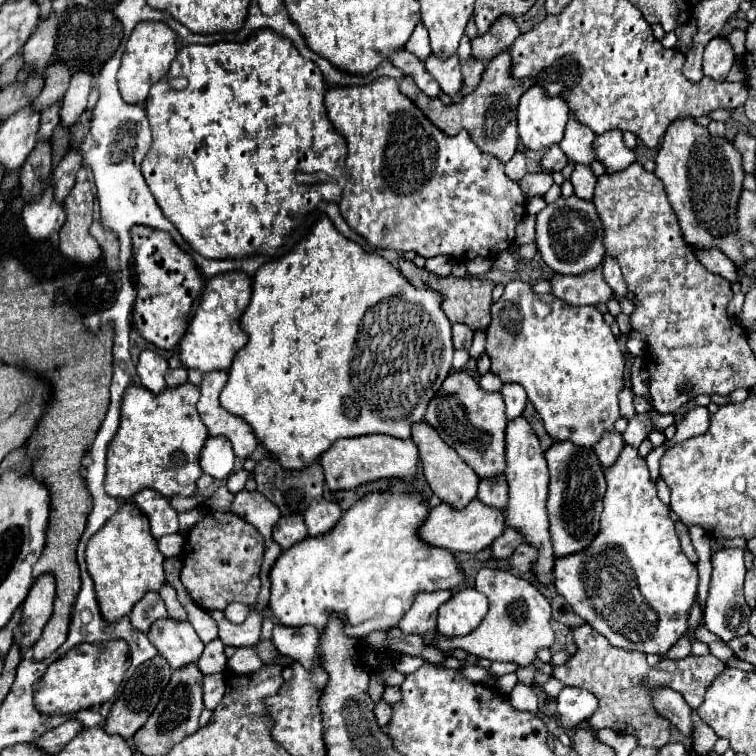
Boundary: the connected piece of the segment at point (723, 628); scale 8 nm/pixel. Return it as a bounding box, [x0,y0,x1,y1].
[704,548,750,642]

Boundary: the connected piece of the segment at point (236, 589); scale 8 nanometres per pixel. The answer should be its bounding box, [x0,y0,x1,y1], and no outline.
[170,494,266,610]

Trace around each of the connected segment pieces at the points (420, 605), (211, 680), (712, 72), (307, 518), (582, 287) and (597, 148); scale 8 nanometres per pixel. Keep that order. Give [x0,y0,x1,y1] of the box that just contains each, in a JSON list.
[[398,590,452,636],[204,674,226,710],[704,36,734,80],[304,500,342,536],[552,266,612,306],[592,128,636,174]]

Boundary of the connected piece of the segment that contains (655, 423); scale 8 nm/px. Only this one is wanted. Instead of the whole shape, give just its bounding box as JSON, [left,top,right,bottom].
[626,410,674,448]

